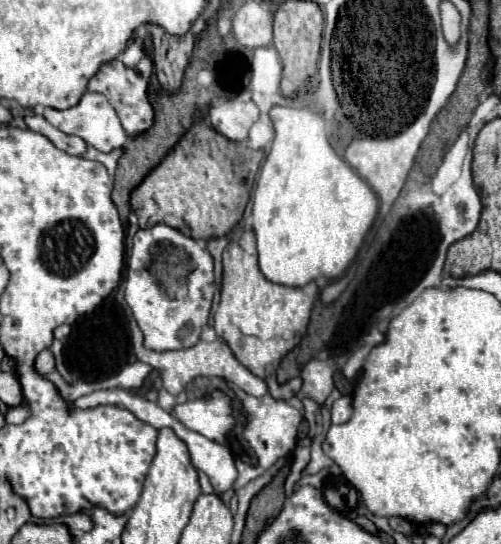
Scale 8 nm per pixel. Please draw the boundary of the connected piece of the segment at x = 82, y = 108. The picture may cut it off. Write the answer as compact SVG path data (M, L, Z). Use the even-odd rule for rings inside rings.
M85 92L83 98L79 100L77 106L67 108L67 110L57 110L57 108L45 108L43 116L57 126L59 130L67 132L67 134L75 134L79 138L83 138L89 146L101 150L101 152L111 152L115 148L121 148L129 136L125 134L125 130L121 128L119 116L115 112L115 108L109 104L109 100L103 94L93 94L93 92Z

